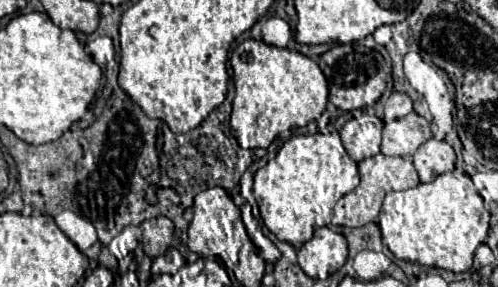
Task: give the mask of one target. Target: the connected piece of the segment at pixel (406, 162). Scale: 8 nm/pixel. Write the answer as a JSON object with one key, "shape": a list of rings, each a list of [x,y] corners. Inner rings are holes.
{"shape":[[[378,153],[374,157],[368,157],[368,159],[360,161],[358,163],[358,173],[360,173],[360,185],[336,203],[334,215],[332,215],[332,225],[364,227],[366,223],[376,221],[386,193],[410,189],[410,187],[416,187],[420,183],[418,173],[412,165],[412,157],[386,157],[386,155]]]}

